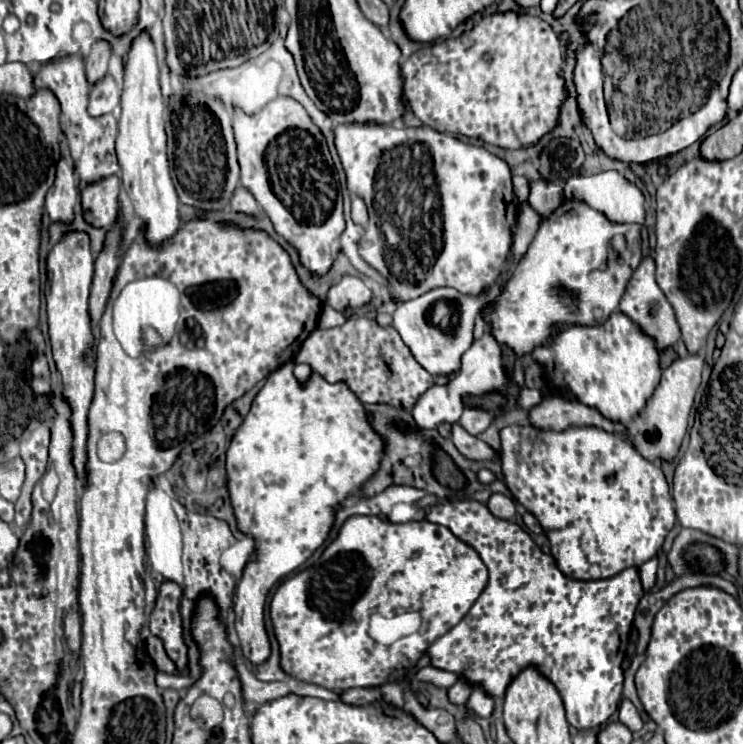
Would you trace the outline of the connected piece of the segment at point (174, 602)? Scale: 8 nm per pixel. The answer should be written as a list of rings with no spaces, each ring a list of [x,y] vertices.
[[[164,582],[158,590],[154,610],[150,614],[150,630],[162,638],[168,658],[184,670],[188,664],[188,646],[182,638],[182,616],[180,606],[182,588],[174,582]]]

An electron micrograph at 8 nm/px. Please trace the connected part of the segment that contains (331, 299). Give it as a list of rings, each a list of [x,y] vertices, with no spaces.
[[[344,276],[336,286],[330,288],[326,304],[332,306],[334,310],[344,310],[344,308],[362,308],[370,302],[372,292],[370,288],[356,276]]]

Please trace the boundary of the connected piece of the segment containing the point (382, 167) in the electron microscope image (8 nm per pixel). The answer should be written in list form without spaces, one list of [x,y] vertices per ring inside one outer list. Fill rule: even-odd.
[[[342,124],[342,126],[334,128],[334,136],[336,136],[338,156],[340,156],[342,166],[346,170],[348,190],[356,192],[358,196],[364,198],[364,202],[368,206],[368,214],[370,214],[366,234],[362,236],[362,242],[360,242],[360,254],[374,270],[378,270],[388,280],[394,302],[406,302],[406,300],[418,298],[424,292],[428,292],[432,288],[440,288],[440,286],[450,286],[462,294],[480,296],[498,280],[498,276],[504,272],[506,260],[508,260],[510,250],[512,250],[514,224],[518,218],[518,200],[516,200],[516,194],[512,188],[512,170],[504,160],[490,154],[486,148],[464,144],[464,142],[460,142],[448,134],[442,134],[434,128],[430,128],[430,126],[394,128],[394,126],[384,126],[384,124]],[[398,202],[408,202],[408,206],[400,210]]]

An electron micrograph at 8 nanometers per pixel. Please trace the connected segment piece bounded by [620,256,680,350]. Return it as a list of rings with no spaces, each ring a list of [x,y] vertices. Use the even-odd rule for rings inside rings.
[[[650,256],[644,258],[642,264],[638,266],[638,270],[632,274],[632,278],[626,286],[626,292],[620,300],[620,310],[626,316],[630,316],[646,334],[650,334],[656,340],[658,350],[678,342],[680,330],[678,330],[678,322],[676,322],[676,316],[674,316],[674,308],[670,306],[664,292],[658,288],[656,280],[654,280],[654,260]]]

